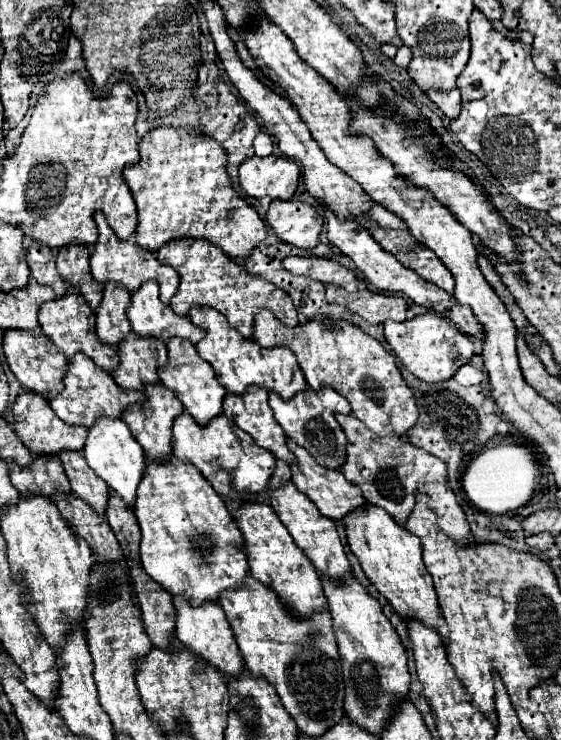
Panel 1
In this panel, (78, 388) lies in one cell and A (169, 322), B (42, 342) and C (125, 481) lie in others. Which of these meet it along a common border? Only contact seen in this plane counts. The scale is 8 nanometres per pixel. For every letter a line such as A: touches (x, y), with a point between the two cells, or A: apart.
A: apart
B: touches (61, 381)
C: touches (103, 415)

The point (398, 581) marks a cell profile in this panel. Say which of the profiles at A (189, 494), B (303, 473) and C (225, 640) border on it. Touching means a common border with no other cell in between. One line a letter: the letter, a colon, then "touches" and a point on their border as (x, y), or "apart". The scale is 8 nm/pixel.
A: apart
B: touches (352, 510)
C: apart

